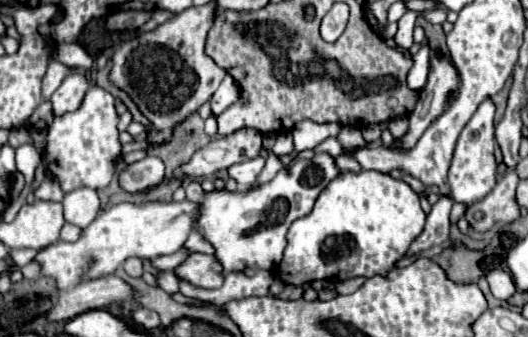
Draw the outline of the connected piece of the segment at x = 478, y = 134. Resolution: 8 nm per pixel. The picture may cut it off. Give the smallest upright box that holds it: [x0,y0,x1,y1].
[449,99,497,203]

